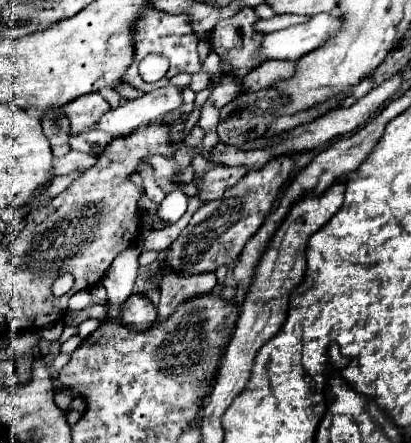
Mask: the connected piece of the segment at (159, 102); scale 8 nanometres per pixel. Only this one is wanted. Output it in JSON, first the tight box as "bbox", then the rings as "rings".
{"bbox":[95,85,183,135],"rings":[[[167,85],[161,89],[155,89],[151,93],[145,93],[139,99],[133,99],[117,109],[107,111],[101,121],[95,125],[97,131],[107,131],[111,135],[129,135],[137,127],[149,125],[159,121],[163,115],[171,113],[183,103],[181,97],[183,87]]]}

